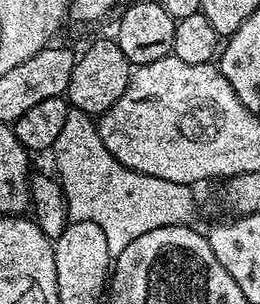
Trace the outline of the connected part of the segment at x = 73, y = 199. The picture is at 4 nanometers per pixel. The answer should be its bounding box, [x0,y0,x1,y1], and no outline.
[50,108,196,256]

